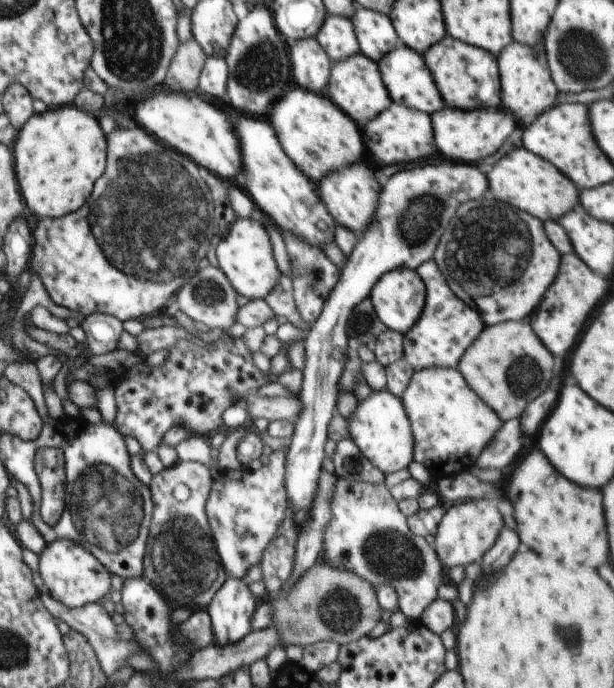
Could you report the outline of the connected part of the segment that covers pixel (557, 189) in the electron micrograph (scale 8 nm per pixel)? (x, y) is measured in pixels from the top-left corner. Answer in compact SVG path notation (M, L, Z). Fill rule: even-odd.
M523 147L510 150L485 174L488 182L488 194L496 201L510 204L538 221L556 221L574 206L579 205L579 194L573 183L563 176L554 166L536 157ZM508 200L508 202L506 202Z

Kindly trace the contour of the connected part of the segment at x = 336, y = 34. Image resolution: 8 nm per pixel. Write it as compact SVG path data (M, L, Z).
M326 14L315 40L332 62L342 61L360 52L352 22L342 16Z

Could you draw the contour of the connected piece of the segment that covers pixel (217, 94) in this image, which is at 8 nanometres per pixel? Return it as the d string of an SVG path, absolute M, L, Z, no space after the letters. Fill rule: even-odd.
M208 55L199 77L197 88L202 94L208 94L208 96L212 96L216 100L222 100L222 102L228 102L226 88L229 76L228 68L223 58Z

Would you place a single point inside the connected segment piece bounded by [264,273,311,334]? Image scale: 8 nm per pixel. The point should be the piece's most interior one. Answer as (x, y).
(280, 299)

